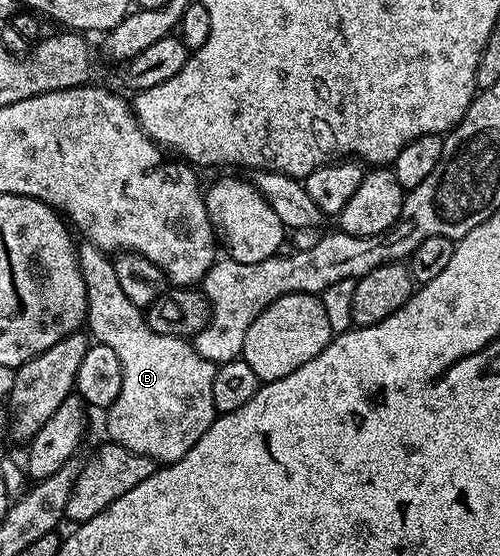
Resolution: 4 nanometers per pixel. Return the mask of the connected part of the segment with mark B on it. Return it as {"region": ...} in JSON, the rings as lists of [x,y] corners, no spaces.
{"region":[[[88,242],[80,243],[77,251],[87,295],[86,327],[98,343],[111,347],[117,353],[117,359],[123,367],[121,394],[117,394],[117,398],[105,412],[107,432],[111,435],[108,436],[110,443],[119,444],[138,456],[148,456],[163,466],[185,458],[185,454],[189,454],[189,450],[197,446],[201,434],[209,430],[217,415],[213,406],[213,378],[217,366],[201,358],[190,339],[157,334],[157,330],[147,325],[144,309],[135,306],[121,290],[112,257],[108,253],[100,250],[96,244]]]}

